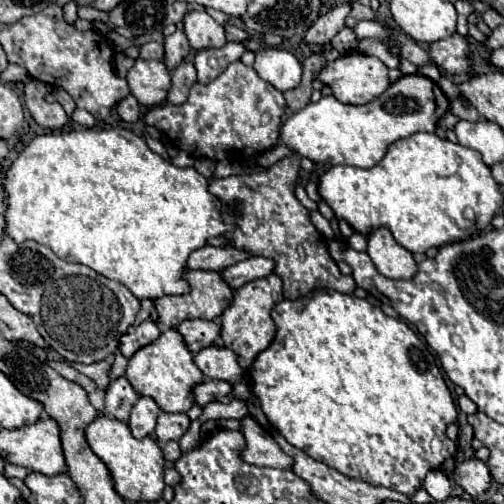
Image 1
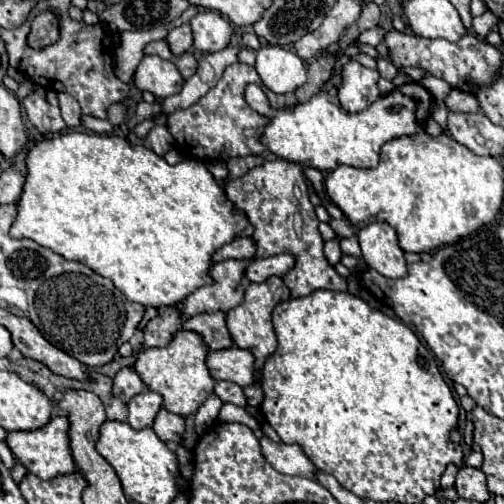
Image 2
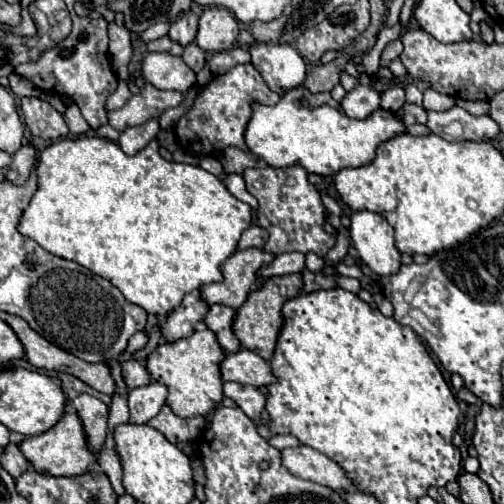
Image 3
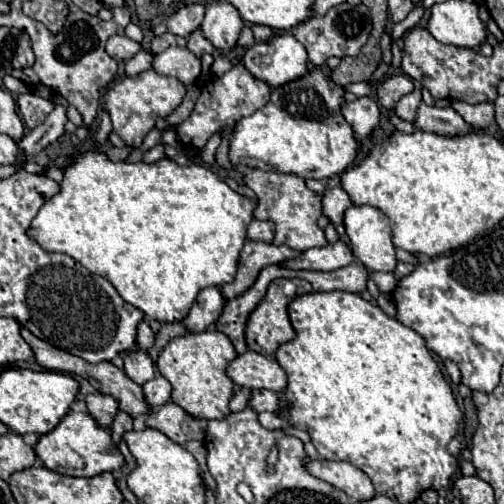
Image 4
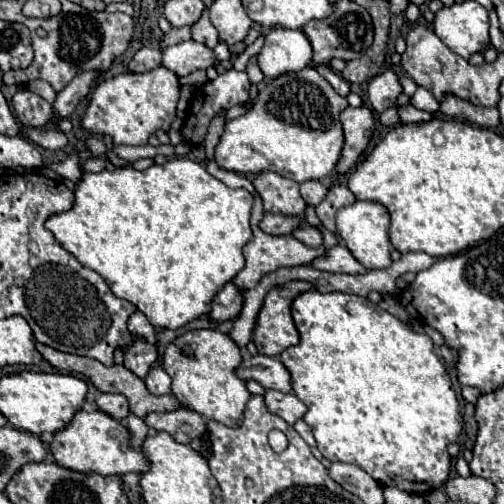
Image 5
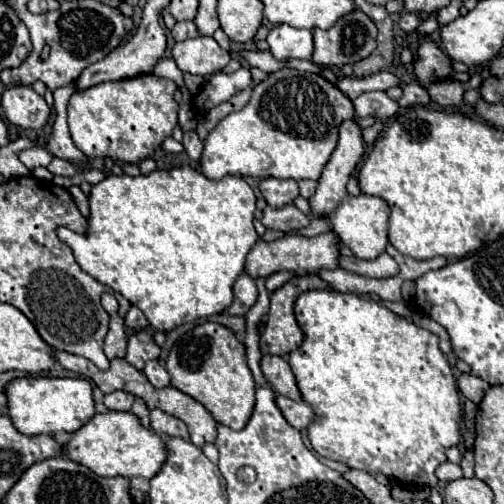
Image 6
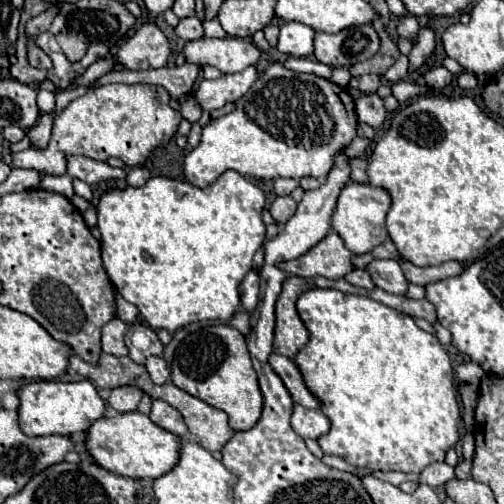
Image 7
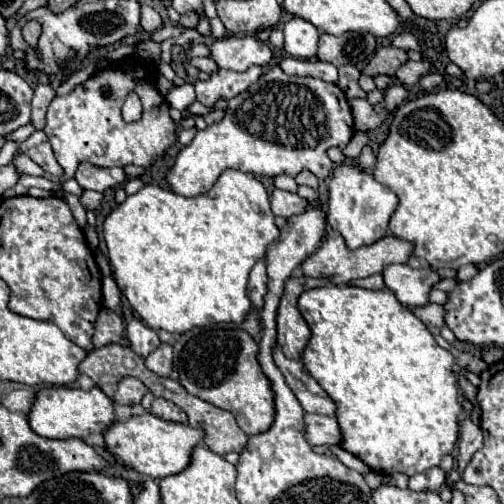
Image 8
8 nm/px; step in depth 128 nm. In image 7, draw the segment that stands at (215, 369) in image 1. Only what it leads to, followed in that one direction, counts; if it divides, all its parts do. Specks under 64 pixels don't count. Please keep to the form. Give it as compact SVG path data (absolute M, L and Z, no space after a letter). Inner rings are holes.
M270 354L268 362L270 362L272 370L280 376L280 380L284 382L284 386L288 388L288 392L290 392L290 396L292 396L292 400L296 404L302 404L304 408L318 408L320 406L320 402L306 388L300 370L296 368L296 364L288 356Z

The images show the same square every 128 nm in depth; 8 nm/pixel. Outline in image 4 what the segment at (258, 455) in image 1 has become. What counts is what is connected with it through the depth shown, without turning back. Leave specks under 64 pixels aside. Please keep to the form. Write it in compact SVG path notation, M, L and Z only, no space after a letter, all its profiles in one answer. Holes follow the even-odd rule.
M306 458L304 468L312 476L332 484L334 488L346 492L350 498L354 498L358 502L374 496L374 486L372 486L370 478L362 470L354 468L348 462L330 462L330 460Z

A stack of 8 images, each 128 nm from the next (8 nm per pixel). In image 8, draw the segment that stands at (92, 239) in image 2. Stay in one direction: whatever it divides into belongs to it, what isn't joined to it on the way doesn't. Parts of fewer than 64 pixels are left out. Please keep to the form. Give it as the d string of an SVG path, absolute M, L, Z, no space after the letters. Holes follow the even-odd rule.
M224 170L218 178L218 182L212 186L210 192L200 194L196 198L186 198L180 196L168 188L160 188L156 184L148 184L144 188L140 188L136 194L128 196L126 202L118 204L104 220L104 240L108 246L108 258L110 264L114 268L114 278L116 284L120 286L122 294L126 296L126 300L130 302L130 306L140 314L140 318L154 330L168 330L172 334L182 334L186 330L192 330L194 326L208 326L208 324L218 324L218 322L234 322L240 324L244 320L244 316L250 310L250 300L246 296L246 282L248 282L248 274L250 268L264 256L266 246L270 242L274 242L278 238L280 230L274 224L274 214L270 210L270 200L268 200L268 192L262 186L262 182L258 182L254 176L244 174L240 170Z

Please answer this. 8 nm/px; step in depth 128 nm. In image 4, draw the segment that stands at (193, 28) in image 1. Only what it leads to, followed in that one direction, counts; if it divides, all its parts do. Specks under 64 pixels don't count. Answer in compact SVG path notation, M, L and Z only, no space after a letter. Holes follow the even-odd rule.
M212 2L206 6L206 18L200 30L216 50L230 50L234 48L242 26L244 22L232 4Z

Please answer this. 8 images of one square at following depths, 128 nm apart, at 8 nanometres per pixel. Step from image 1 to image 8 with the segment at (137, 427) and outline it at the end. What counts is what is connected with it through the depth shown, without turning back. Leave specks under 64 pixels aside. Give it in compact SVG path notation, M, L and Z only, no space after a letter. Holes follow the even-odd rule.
M162 344L146 358L146 368L156 376L168 376L172 372L172 348L170 344Z

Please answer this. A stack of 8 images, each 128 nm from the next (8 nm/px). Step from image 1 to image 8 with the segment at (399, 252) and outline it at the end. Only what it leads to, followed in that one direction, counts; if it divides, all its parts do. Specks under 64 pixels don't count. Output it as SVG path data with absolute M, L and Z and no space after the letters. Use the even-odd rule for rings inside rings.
M338 166L328 178L328 212L326 220L332 228L336 228L346 240L348 248L356 250L360 246L374 244L384 238L388 232L388 220L398 206L398 196L384 184L376 182L372 174L360 170L358 166Z

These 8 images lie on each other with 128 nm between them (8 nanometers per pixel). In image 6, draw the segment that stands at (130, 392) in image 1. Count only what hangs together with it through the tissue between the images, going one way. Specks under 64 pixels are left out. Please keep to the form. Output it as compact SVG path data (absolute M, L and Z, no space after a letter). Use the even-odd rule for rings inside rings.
M130 334L128 338L128 354L126 362L130 362L136 370L144 370L144 364L148 360L156 360L160 354L160 348L152 342L148 334Z

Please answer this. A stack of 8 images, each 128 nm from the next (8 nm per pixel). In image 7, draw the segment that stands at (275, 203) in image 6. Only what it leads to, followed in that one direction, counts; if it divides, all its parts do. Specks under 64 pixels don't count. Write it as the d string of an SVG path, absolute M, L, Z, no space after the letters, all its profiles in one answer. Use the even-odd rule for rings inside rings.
M278 178L278 180L274 182L274 194L276 194L276 196L288 196L296 186L298 186L298 180Z

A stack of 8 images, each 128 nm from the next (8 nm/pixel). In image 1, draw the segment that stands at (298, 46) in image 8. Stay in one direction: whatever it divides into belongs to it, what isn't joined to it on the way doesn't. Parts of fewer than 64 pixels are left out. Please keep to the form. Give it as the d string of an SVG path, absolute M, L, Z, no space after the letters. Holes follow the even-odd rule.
M260 48L256 52L254 70L276 90L286 92L296 88L302 78L302 66L294 54L280 48Z

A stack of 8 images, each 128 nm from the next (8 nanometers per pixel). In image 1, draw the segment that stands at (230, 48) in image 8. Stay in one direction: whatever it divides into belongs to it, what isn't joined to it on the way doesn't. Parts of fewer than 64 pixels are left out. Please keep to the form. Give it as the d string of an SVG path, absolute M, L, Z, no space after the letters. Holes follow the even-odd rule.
M136 60L126 76L130 94L146 108L160 104L170 88L170 72L164 62Z

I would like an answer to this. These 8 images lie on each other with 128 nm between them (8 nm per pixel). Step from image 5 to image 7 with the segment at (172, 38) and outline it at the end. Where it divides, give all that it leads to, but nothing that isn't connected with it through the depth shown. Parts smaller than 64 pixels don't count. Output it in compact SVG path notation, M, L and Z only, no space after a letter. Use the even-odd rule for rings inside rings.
M192 16L192 18L182 18L180 24L176 26L176 36L182 40L198 40L204 36L204 28L202 22Z

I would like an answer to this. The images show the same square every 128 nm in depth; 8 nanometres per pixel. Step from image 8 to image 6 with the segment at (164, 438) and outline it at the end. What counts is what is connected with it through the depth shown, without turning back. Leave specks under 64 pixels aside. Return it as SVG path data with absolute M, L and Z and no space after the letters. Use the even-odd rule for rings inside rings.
M106 412L94 414L64 446L64 456L88 466L98 476L124 476L124 478L152 478L164 464L166 446L158 434L142 428L132 412Z

